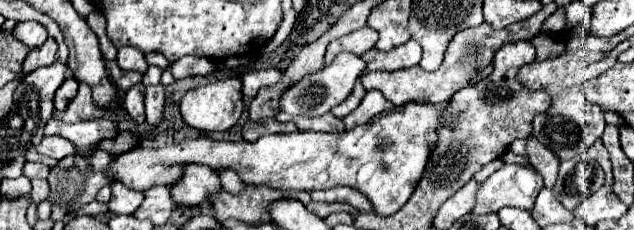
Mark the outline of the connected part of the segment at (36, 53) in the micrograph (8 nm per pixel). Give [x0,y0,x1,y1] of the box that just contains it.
[23,39,57,75]

